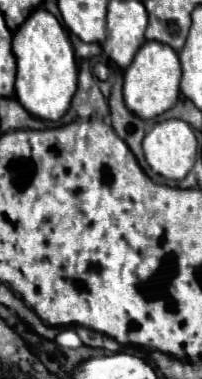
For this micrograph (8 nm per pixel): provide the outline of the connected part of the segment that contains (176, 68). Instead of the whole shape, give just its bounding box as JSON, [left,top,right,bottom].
[123,42,181,120]

